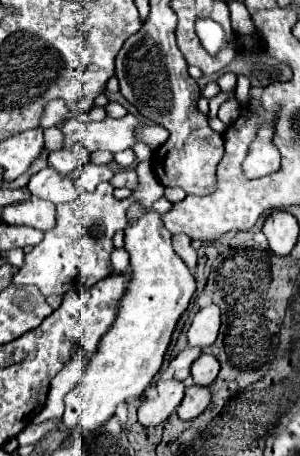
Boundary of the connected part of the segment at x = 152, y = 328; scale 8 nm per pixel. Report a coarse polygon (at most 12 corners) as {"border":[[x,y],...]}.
{"border":[[131,206],[129,282],[61,418],[87,433],[141,396],[195,278]]}

